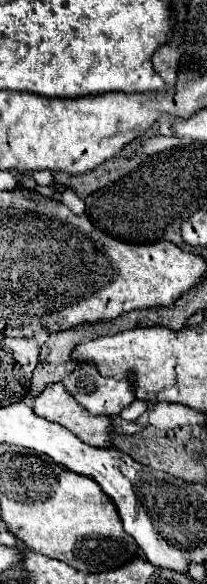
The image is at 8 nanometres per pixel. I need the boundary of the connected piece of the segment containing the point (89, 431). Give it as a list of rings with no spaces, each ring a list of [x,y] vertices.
[[[63,383],[47,385],[45,391],[35,397],[33,411],[47,421],[63,425],[89,445],[113,449],[111,439],[115,433],[115,425],[111,423],[111,417],[95,417],[81,409],[75,397],[67,393]]]

